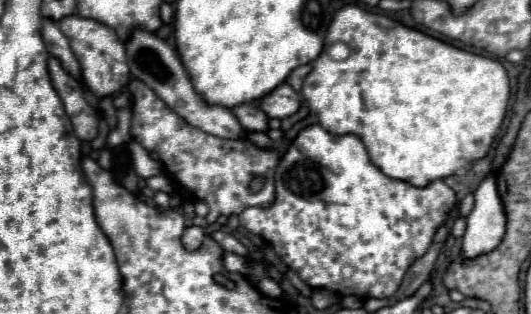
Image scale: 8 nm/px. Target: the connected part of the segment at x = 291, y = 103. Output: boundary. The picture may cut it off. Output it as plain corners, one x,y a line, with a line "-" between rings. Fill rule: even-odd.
282,83
260,101
260,109
266,111
268,117
284,119
294,115
300,109
300,99
298,99
298,93
288,83

